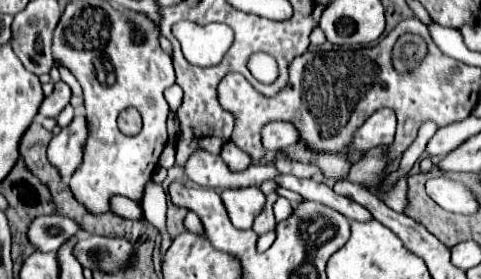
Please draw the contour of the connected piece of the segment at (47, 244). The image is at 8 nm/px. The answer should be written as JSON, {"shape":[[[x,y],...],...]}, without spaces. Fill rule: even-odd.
{"shape":[[[49,214],[49,216],[37,216],[29,224],[27,238],[41,252],[55,252],[77,232],[79,226],[73,220],[61,218],[59,214]]]}

